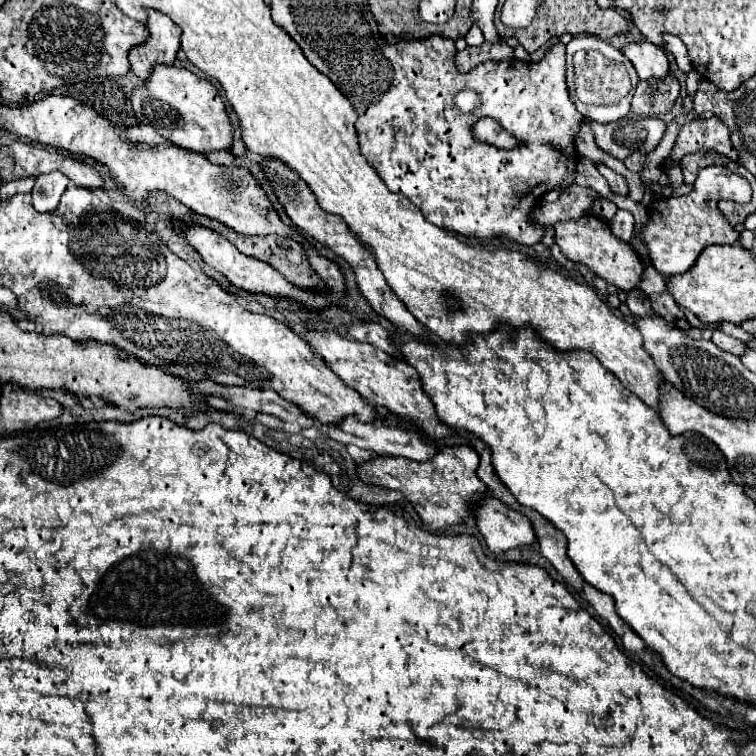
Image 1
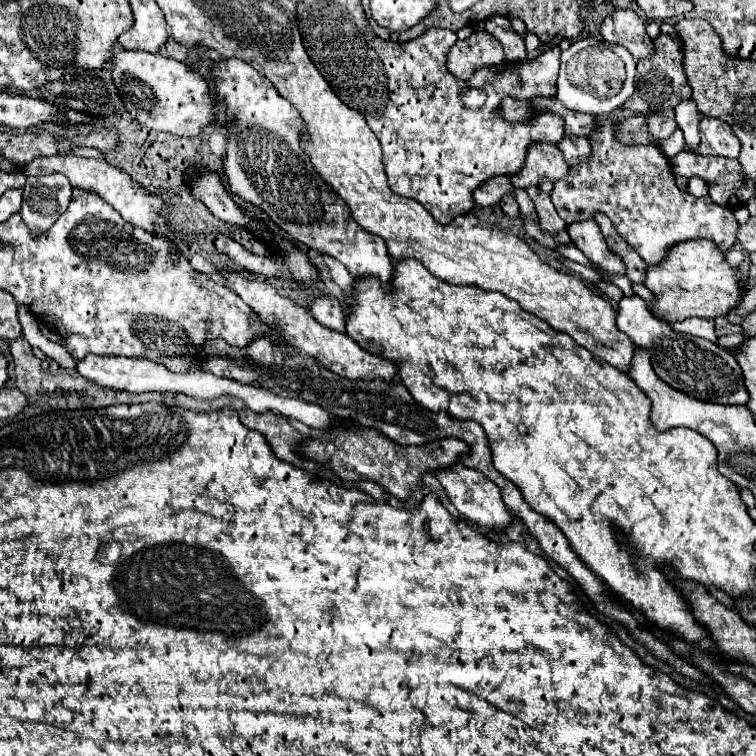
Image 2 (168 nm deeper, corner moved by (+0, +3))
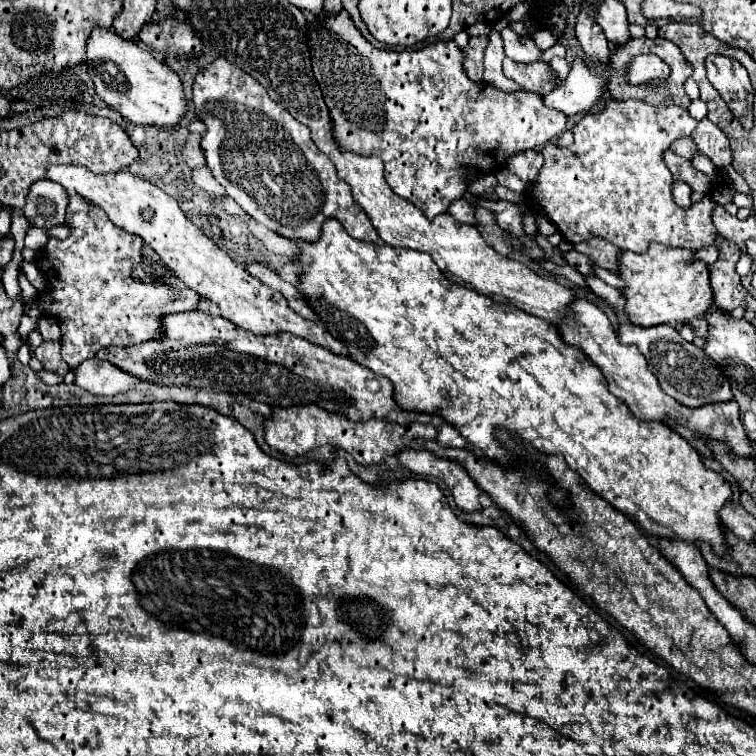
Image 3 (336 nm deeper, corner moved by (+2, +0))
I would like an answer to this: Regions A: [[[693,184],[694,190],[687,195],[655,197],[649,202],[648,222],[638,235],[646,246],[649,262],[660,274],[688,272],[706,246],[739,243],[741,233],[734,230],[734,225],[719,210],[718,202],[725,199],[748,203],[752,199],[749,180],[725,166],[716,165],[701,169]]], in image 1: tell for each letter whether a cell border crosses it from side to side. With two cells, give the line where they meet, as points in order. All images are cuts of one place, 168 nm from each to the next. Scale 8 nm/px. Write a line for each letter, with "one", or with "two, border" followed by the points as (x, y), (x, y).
A: one

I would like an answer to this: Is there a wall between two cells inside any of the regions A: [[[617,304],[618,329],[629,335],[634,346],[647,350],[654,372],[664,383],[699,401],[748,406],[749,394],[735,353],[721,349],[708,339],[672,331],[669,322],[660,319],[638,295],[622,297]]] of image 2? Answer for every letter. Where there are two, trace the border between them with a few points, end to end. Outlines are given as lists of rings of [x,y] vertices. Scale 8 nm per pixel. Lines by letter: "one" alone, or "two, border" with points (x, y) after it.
A: one

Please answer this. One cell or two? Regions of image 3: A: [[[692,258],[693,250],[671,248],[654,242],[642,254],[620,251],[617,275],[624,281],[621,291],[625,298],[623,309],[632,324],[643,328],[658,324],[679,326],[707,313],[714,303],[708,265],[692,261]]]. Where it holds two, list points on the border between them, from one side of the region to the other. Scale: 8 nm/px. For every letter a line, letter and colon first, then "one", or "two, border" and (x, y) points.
A: one

